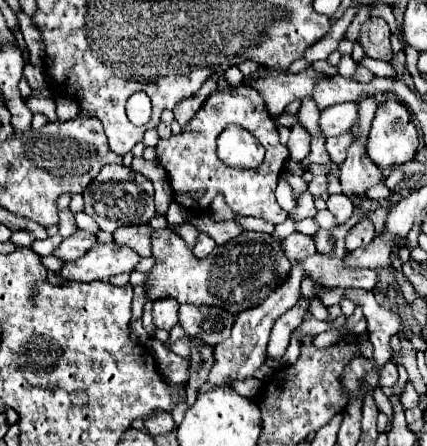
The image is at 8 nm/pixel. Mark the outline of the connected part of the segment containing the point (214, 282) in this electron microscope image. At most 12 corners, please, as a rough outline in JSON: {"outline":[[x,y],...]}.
{"outline":[[155,213],[150,300],[240,314],[290,276],[274,234],[242,232],[194,258]]}

